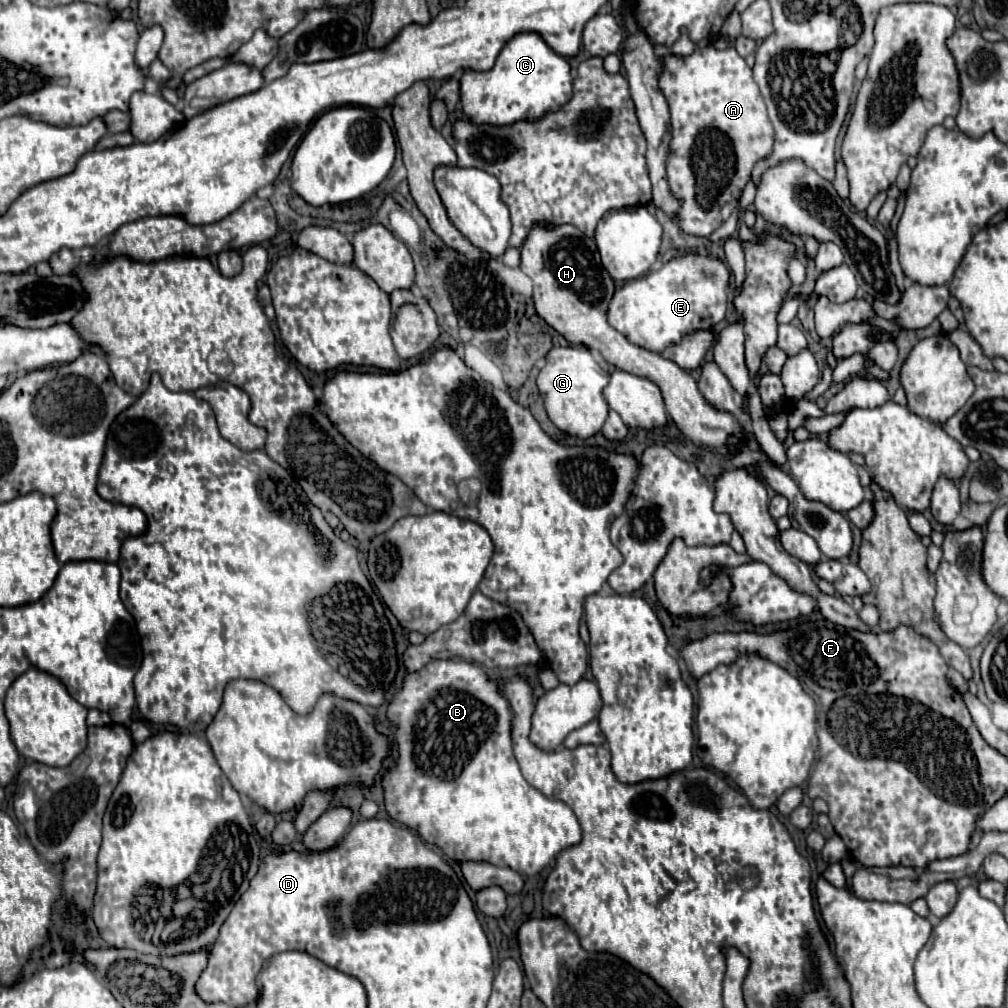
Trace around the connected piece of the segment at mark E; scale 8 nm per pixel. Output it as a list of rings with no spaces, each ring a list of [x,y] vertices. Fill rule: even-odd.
[[[703,254],[673,258],[659,270],[625,282],[625,286],[615,292],[607,312],[609,324],[631,344],[651,352],[663,352],[671,344],[681,342],[683,336],[697,330],[709,330],[725,318],[727,282],[729,270],[717,258]]]

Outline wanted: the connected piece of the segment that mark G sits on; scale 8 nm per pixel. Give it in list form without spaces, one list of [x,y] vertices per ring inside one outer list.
[[[555,346],[545,356],[545,366],[537,376],[537,386],[545,402],[545,410],[551,422],[573,436],[589,438],[603,430],[603,422],[609,416],[609,406],[603,398],[603,388],[609,384],[611,365],[599,366],[591,350],[585,346]]]

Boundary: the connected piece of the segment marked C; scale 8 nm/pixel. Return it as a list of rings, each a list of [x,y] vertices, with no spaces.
[[[537,32],[515,34],[499,52],[495,66],[489,72],[465,70],[461,78],[461,104],[469,120],[495,126],[541,118],[549,110],[559,110],[573,94],[571,66],[565,56],[559,56],[547,46]]]

